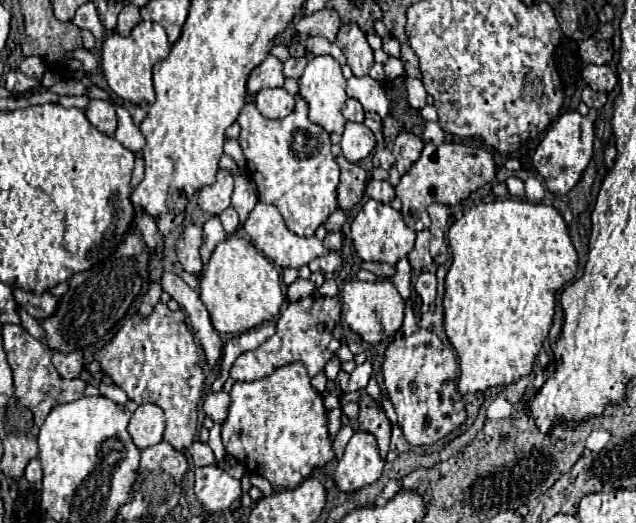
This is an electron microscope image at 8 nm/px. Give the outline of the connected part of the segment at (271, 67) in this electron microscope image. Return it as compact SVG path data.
M268 53L268 57L250 73L248 77L248 93L258 93L260 89L268 87L282 87L284 75L282 75L282 61Z

